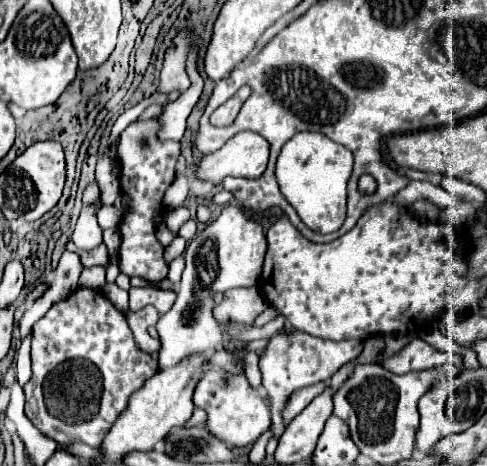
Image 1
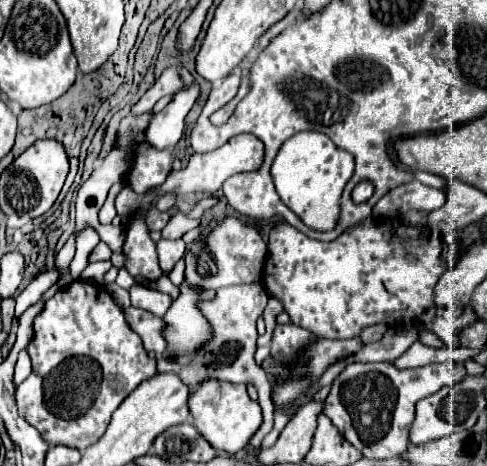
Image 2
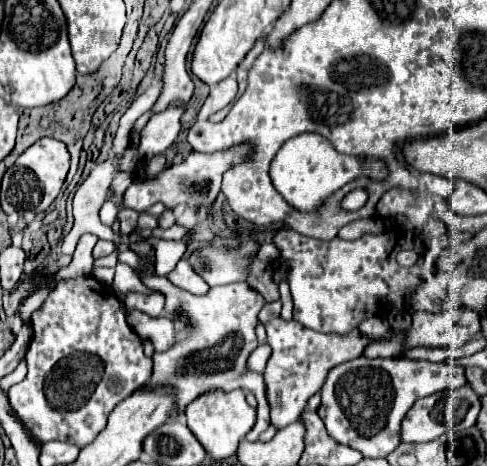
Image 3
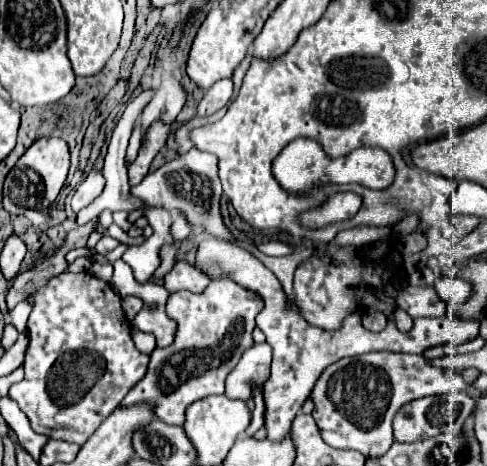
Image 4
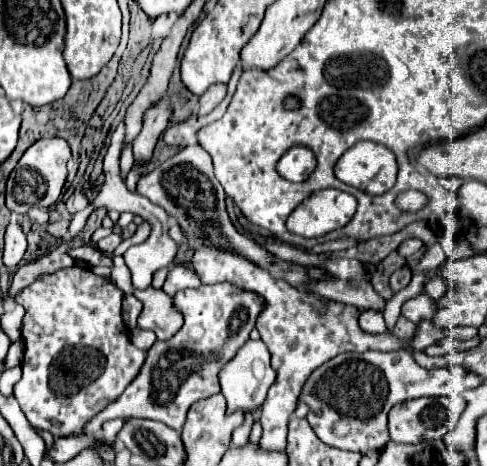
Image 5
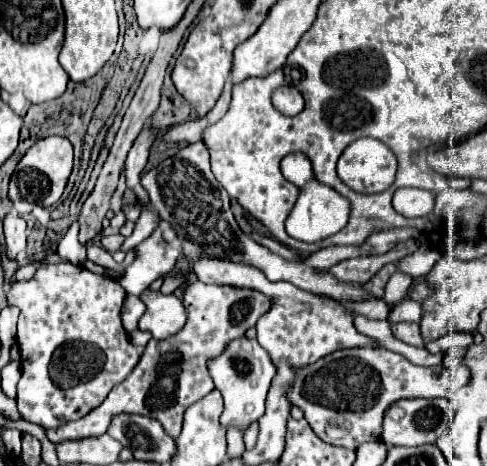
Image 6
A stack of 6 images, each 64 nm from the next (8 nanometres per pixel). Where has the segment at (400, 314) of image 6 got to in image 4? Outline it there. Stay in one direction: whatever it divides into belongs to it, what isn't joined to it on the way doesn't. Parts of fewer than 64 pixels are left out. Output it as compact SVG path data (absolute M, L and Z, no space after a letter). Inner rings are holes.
M406 286L396 296L396 302L412 318L418 316L444 316L448 302L444 302L434 286Z

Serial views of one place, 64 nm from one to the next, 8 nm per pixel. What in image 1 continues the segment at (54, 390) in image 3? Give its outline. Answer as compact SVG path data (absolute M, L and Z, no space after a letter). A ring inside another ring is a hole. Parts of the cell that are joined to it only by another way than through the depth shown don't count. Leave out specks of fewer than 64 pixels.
M78 288L62 302L54 304L46 316L34 324L32 328L32 378L24 384L26 394L26 416L32 424L48 438L58 444L74 444L86 442L90 446L100 446L116 416L124 412L124 404L128 404L128 396L144 384L144 380L152 378L158 370L158 362L138 350L132 330L128 328L126 316L112 306L112 302L100 290Z

